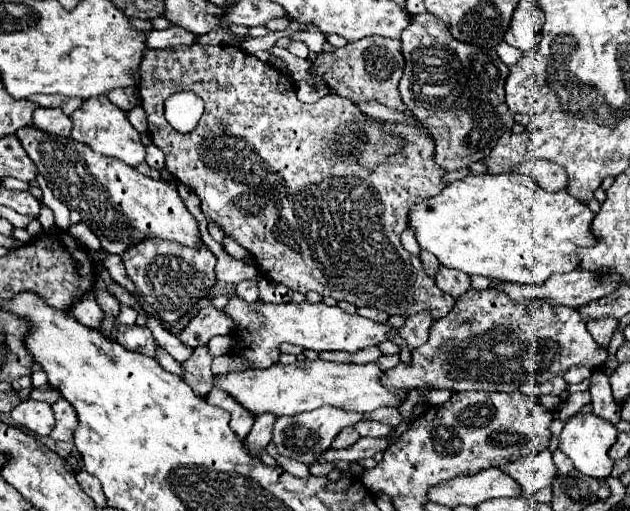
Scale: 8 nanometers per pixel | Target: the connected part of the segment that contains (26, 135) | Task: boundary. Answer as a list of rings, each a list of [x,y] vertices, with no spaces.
[[[32,126],[20,128],[16,136],[48,182],[52,194],[82,216],[82,222],[100,238],[102,250],[122,254],[132,244],[138,244],[138,240],[150,236],[202,248],[198,220],[182,202],[178,180],[152,180],[116,158],[96,154],[82,142],[50,136]]]

